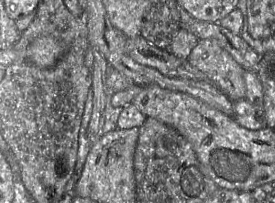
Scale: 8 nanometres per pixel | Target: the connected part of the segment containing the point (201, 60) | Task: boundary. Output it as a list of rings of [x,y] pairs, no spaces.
[[[199,40],[187,60],[204,72],[232,102],[245,99],[246,70],[216,40]]]

